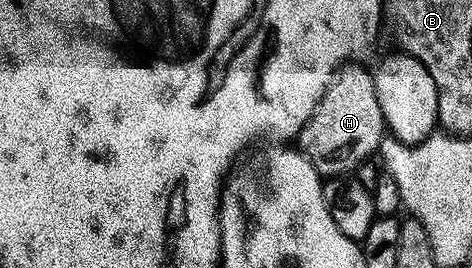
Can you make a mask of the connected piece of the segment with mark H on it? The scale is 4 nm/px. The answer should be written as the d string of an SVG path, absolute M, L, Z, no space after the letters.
M348 63L336 72L297 138L297 148L311 158L316 171L327 179L342 178L363 162L374 158L385 136L383 112L377 103L375 80L372 72L361 65Z

